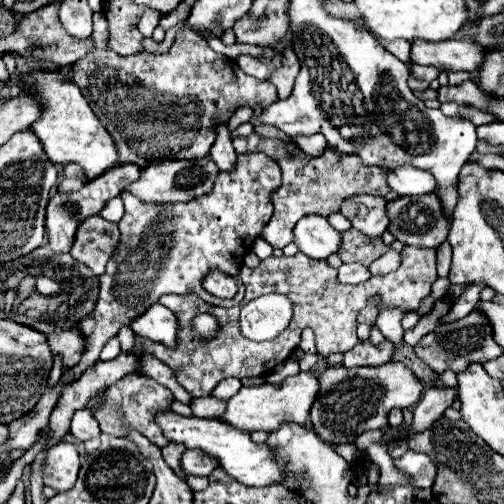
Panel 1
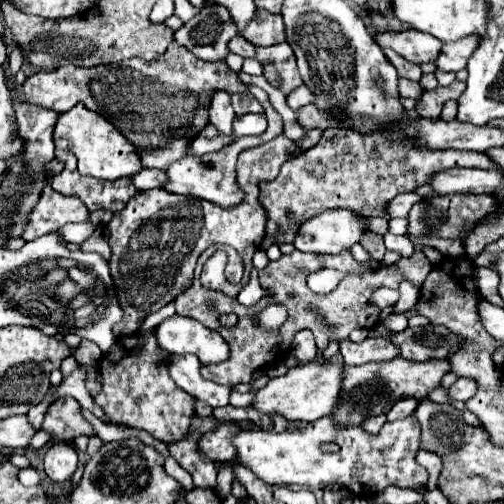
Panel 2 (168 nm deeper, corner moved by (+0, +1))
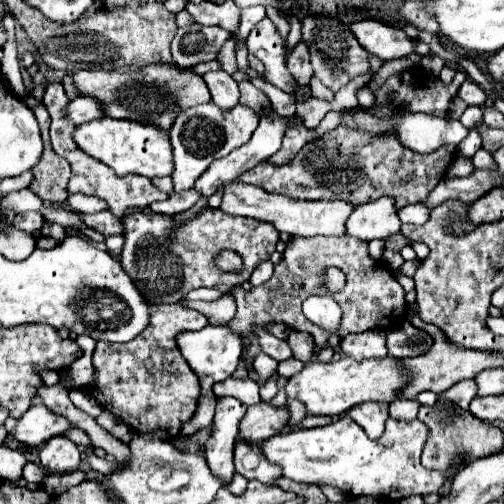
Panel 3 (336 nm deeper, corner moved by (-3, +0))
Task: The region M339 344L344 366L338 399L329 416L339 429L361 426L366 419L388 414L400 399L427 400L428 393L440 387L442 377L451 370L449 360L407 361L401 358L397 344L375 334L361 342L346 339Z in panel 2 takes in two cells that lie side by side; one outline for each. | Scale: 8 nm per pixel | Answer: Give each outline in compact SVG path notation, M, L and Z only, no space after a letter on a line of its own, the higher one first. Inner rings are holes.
M370 334L364 341L353 342L350 339L339 342L345 366L359 366L366 363L391 361L400 356L400 347L391 340Z
M401 356L391 361L366 363L359 366L343 366L338 399L329 416L339 429L361 426L366 419L388 414L400 399L427 400L428 393L441 386L442 377L451 370L449 360L407 361Z

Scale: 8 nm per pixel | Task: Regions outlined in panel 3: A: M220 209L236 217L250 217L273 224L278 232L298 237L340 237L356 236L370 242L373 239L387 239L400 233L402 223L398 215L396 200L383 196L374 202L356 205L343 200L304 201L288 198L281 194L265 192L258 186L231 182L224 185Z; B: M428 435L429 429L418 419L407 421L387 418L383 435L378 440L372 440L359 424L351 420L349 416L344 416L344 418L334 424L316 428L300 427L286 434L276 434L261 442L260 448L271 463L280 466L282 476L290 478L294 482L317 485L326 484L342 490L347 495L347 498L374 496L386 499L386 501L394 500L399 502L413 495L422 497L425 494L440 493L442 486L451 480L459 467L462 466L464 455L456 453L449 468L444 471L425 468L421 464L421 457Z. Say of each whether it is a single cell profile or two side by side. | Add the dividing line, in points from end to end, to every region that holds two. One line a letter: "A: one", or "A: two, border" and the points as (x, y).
A: two, border (357, 205), (346, 219), (346, 234)
B: one

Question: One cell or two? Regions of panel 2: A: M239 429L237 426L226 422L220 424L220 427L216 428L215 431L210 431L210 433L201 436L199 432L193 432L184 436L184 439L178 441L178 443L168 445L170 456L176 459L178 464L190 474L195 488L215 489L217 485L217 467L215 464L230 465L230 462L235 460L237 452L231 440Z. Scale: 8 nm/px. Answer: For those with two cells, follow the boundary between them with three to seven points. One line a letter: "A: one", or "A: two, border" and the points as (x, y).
A: two, border (201, 436), (196, 441), (198, 451), (214, 464)

